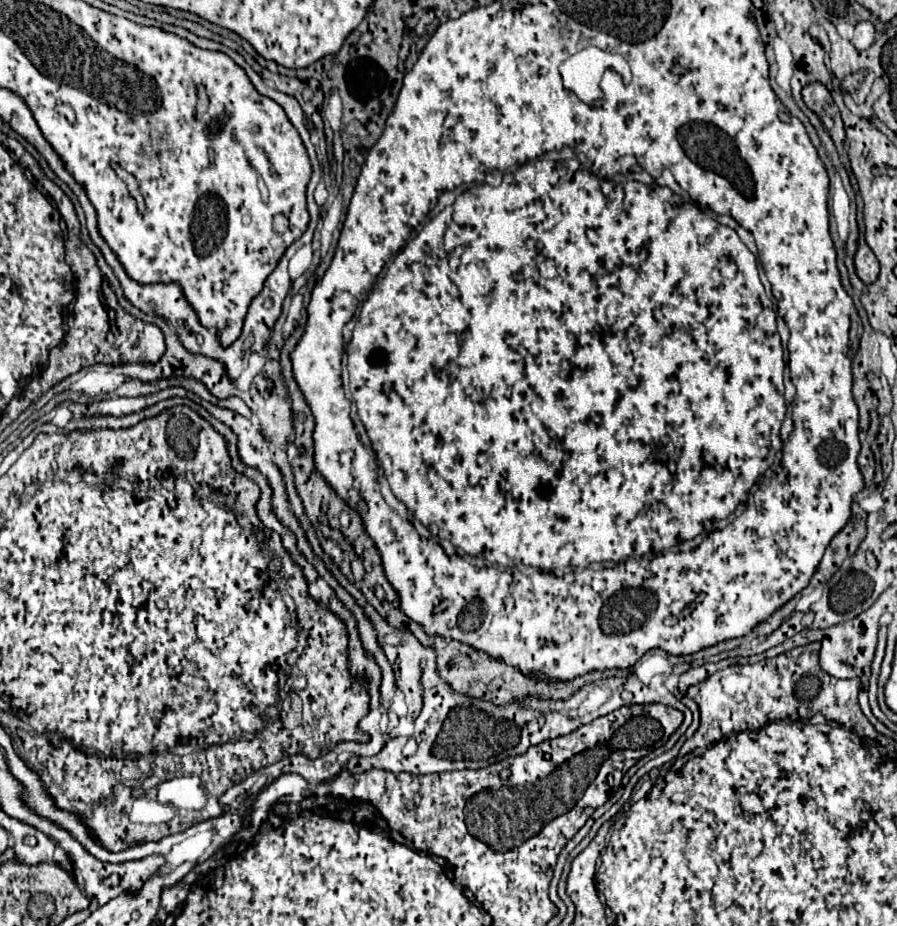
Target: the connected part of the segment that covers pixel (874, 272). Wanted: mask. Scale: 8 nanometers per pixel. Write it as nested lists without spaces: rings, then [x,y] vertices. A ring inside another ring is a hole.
[[[863,238],[859,242],[859,250],[855,254],[855,268],[857,268],[857,276],[865,284],[873,284],[879,276],[879,262]]]

